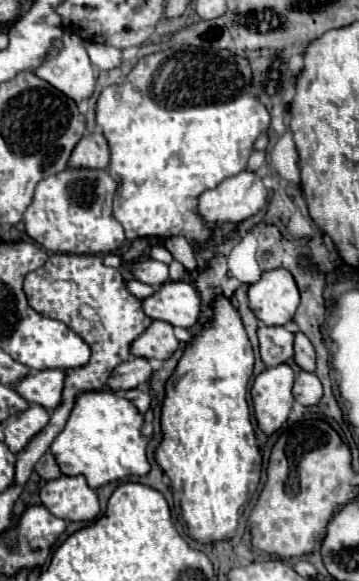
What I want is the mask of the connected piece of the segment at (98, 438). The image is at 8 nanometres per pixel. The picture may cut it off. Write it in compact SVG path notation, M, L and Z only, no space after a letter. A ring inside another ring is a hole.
M110 389L88 391L76 399L68 423L50 445L50 451L64 475L84 475L88 487L98 489L112 481L124 481L132 475L142 477L150 471L146 447L152 437L144 435L142 427L144 415L138 413L134 403L118 397Z

